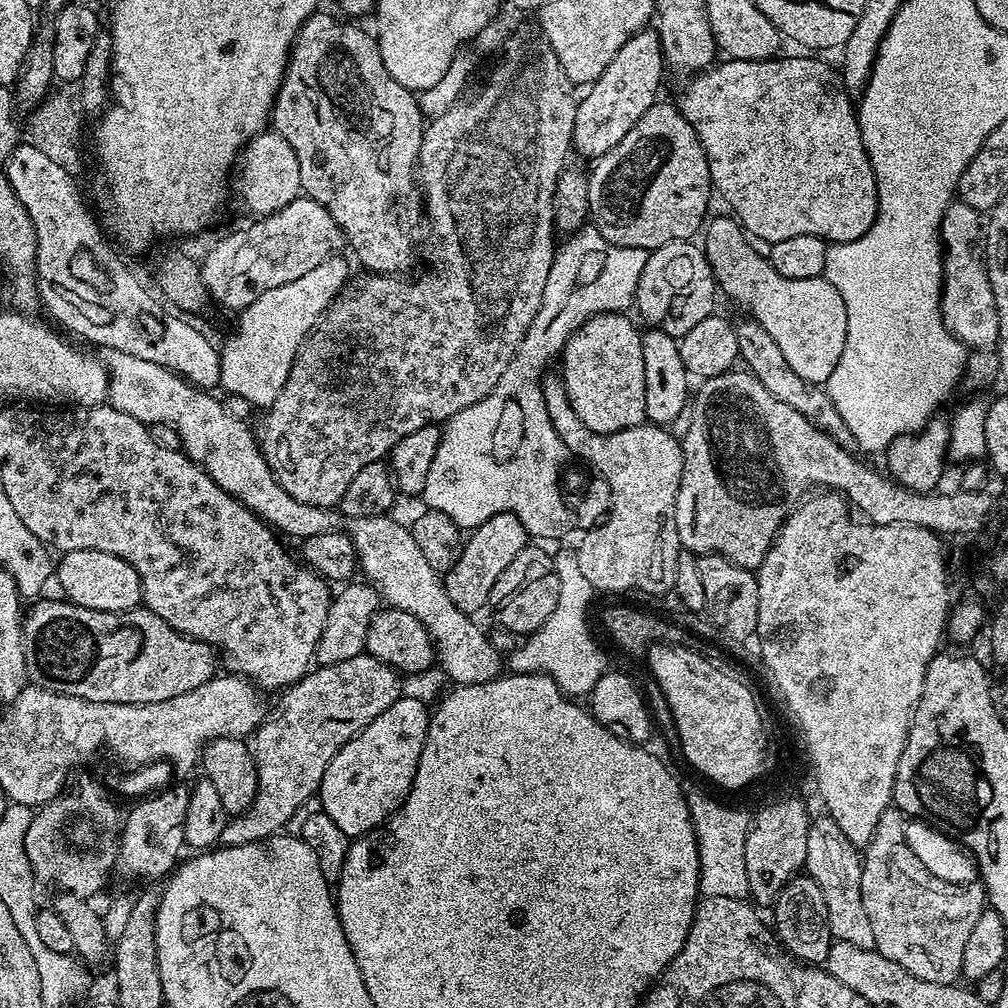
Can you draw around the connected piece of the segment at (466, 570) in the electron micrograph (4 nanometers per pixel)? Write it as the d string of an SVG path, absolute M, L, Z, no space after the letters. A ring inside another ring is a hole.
M503 512L497 516L492 516L486 522L482 522L478 527L471 529L470 535L472 536L463 541L463 548L461 550L461 556L454 566L448 572L443 573L443 582L445 584L445 589L450 594L450 600L454 602L456 606L460 608L461 612L466 612L469 614L476 614L476 611L480 607L487 605L491 598L491 588L494 586L495 582L498 581L499 575L502 574L510 562L514 561L519 552L523 548L527 548L530 544L530 537L528 535L527 529L524 528L524 523L520 518L513 514L513 512Z

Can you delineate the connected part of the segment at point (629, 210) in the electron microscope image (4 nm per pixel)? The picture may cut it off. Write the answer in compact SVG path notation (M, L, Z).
M675 103L652 104L650 110L646 110L638 122L634 122L630 134L626 134L618 146L614 146L593 164L596 165L592 168L592 177L586 180L588 211L592 216L604 220L599 221L598 227L612 244L651 250L661 248L671 240L692 240L695 232L697 235L701 231L706 220L704 215L708 212L708 195L714 192L712 175L703 142Z

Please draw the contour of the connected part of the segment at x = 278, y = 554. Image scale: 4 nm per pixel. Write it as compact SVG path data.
M107 402L95 404L89 408L79 406L44 406L44 440L40 438L38 450L34 450L32 456L20 456L20 466L30 466L32 474L24 478L24 482L18 482L16 490L10 493L10 500L14 502L14 508L18 510L18 516L22 522L26 522L28 529L37 536L46 546L53 549L60 548L61 553L70 550L102 550L106 554L114 554L130 566L140 579L140 595L143 607L150 609L158 618L162 618L172 629L188 636L191 640L198 640L202 644L215 646L224 655L224 664L229 668L229 673L251 682L257 689L280 688L287 690L306 676L314 664L316 655L316 643L322 634L322 626L326 622L326 614L330 603L330 592L324 589L325 581L319 575L296 568L297 561L284 553L284 548L272 537L273 529L269 527L259 516L245 508L232 495L228 495L216 485L208 473L199 463L191 460L183 451L167 448L159 444L152 437L153 429L146 424L132 418L130 414L111 407Z

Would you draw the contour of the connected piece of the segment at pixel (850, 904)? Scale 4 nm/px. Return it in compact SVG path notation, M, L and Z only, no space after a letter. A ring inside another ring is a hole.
M821 814L813 819L808 825L808 837L806 838L806 858L804 868L807 875L818 882L822 890L822 898L826 898L826 914L828 915L828 926L832 929L832 935L837 940L846 940L856 946L863 948L875 948L874 929L870 927L870 918L866 918L866 906L862 906L862 878L860 877L860 865L862 863L861 853L857 845L848 841L846 834L832 821L832 817Z

